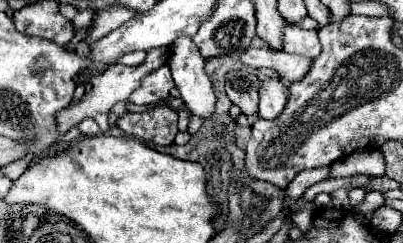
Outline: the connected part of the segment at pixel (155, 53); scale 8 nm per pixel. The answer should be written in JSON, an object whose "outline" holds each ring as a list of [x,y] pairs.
{"outline":[[[150,49],[150,51],[146,51],[144,63],[140,63],[136,67],[110,65],[104,73],[88,77],[88,81],[92,81],[92,91],[84,93],[84,97],[78,103],[72,103],[72,105],[68,105],[68,109],[62,109],[62,113],[58,113],[58,117],[56,117],[56,129],[58,129],[58,133],[68,133],[72,127],[78,127],[80,121],[92,119],[98,113],[108,113],[116,103],[128,101],[130,93],[142,83],[142,77],[146,77],[146,73],[152,73],[154,69],[162,67],[168,61],[168,55],[170,55],[170,49]]]}

